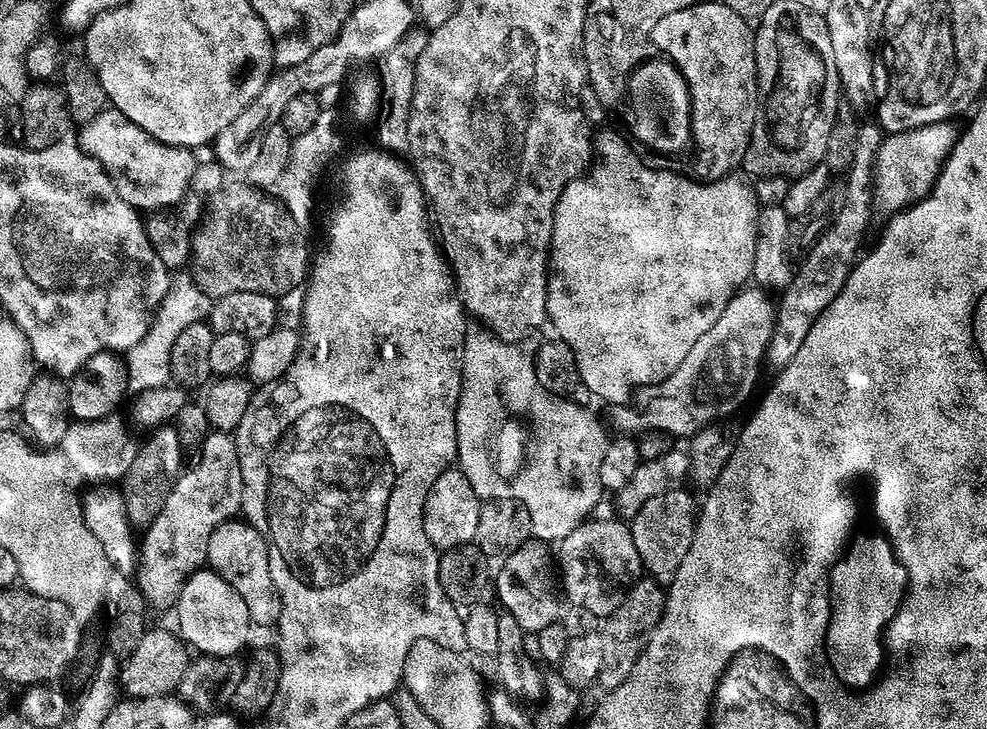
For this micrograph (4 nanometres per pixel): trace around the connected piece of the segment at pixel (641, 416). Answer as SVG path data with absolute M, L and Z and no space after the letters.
M755 286L737 291L718 322L705 328L670 375L639 389L629 403L611 405L607 423L612 423L620 434L663 432L672 438L691 438L703 428L719 425L719 420L734 415L751 398L760 364L762 368L768 355L776 314L767 298L767 293Z

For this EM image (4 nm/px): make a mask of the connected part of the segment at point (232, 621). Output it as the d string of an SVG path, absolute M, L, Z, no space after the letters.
M201 570L184 584L174 615L180 623L178 632L197 653L206 656L234 656L243 653L248 631L254 628L242 594L234 590L217 572Z

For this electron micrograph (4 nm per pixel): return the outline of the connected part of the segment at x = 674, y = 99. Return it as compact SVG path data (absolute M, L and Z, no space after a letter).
M666 58L647 59L638 64L626 82L637 138L660 154L674 154L691 143L691 100L689 90L672 62Z

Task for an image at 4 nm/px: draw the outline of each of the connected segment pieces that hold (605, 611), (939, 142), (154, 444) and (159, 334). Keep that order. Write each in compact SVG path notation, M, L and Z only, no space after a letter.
M589 518L579 524L566 538L559 541L558 576L564 579L564 592L568 595L567 603L571 606L582 606L582 610L590 610L590 614L601 618L612 616L624 604L628 593L637 585L641 577L642 565L638 558L638 550L634 546L631 527L623 519L596 520Z
M951 121L928 123L910 131L891 133L883 139L877 156L876 185L873 187L873 205L878 212L894 216L929 196L959 139L959 129L953 126Z
M175 427L157 428L151 433L148 442L137 447L136 457L130 470L122 478L122 491L125 498L126 518L133 529L147 530L158 514L162 514L162 506L166 506L166 498L170 498L172 487L182 475L180 454L182 447Z
M177 271L171 277L166 298L162 298L156 316L152 319L152 325L146 330L142 342L138 342L126 353L128 386L133 393L139 394L151 388L169 387L172 380L170 350L174 350L174 342L178 342L178 334L182 334L186 326L203 321L213 311L213 308L213 297L198 290L198 286L187 271Z

